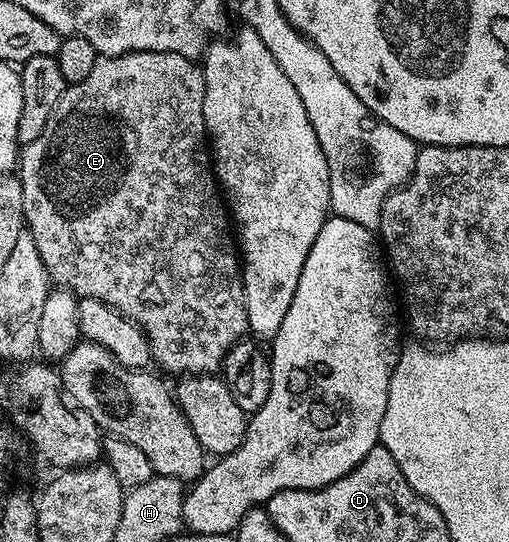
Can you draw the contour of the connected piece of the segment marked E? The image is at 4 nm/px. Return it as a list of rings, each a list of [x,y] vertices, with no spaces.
[[[136,50],[130,54],[120,54],[114,58],[98,57],[95,68],[87,75],[87,80],[79,80],[74,86],[66,85],[59,104],[55,104],[55,112],[47,120],[47,128],[36,140],[24,143],[19,154],[19,177],[23,188],[23,222],[27,227],[27,233],[35,240],[35,248],[39,248],[39,256],[43,256],[43,264],[49,273],[50,283],[54,287],[71,290],[78,298],[98,298],[103,300],[112,310],[118,310],[125,318],[130,318],[141,327],[141,331],[149,341],[149,352],[154,363],[158,362],[165,370],[170,370],[176,376],[188,376],[190,374],[216,375],[222,369],[227,352],[233,345],[242,341],[249,334],[249,321],[247,320],[247,308],[243,296],[243,284],[241,283],[241,264],[239,261],[239,246],[235,241],[234,231],[231,229],[231,215],[227,209],[227,203],[219,189],[217,175],[211,165],[211,146],[205,133],[205,121],[203,120],[203,96],[205,95],[205,71],[194,59],[187,56],[179,56],[179,52],[155,52],[154,50]]]

